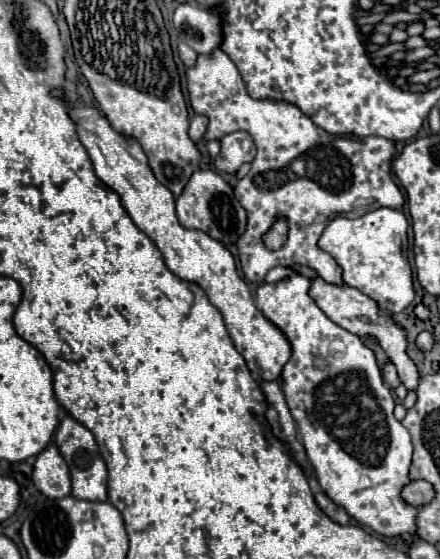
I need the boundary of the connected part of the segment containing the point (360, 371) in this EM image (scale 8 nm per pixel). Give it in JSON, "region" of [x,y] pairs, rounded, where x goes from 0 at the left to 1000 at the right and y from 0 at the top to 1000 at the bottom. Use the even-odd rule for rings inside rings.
{"region":[[[666,492],[630,506],[598,506],[584,517],[580,546],[625,585],[643,592],[661,617],[661,642],[639,664],[639,696],[652,714],[657,735],[675,753],[675,771],[684,792],[698,807],[716,850],[734,878],[766,900],[789,911],[798,925],[816,936],[843,943],[852,953],[875,961],[916,961],[934,971],[948,939],[943,921],[952,911],[925,903],[911,893],[911,875],[930,864],[930,832],[939,814],[939,796],[930,771],[893,746],[898,717],[889,696],[875,692],[852,631],[802,596],[761,581],[702,531],[702,499],[689,492]],[[716,642],[739,642],[739,660],[711,653]]]}

